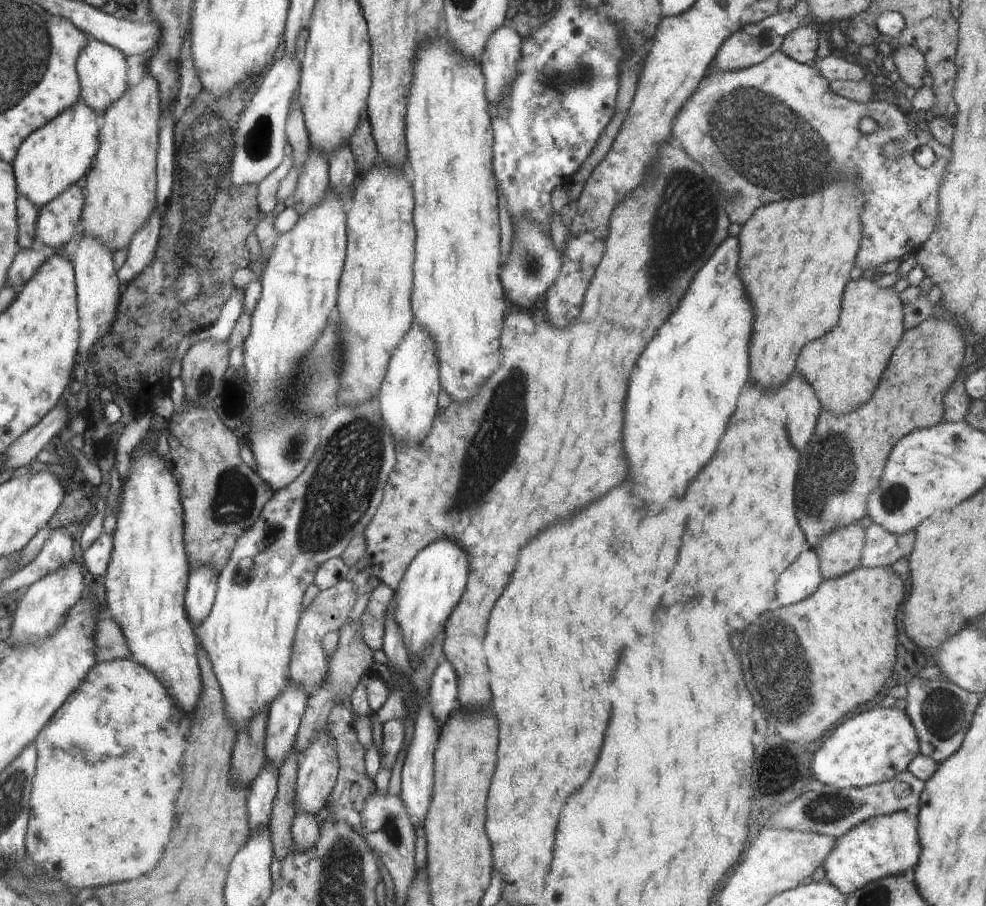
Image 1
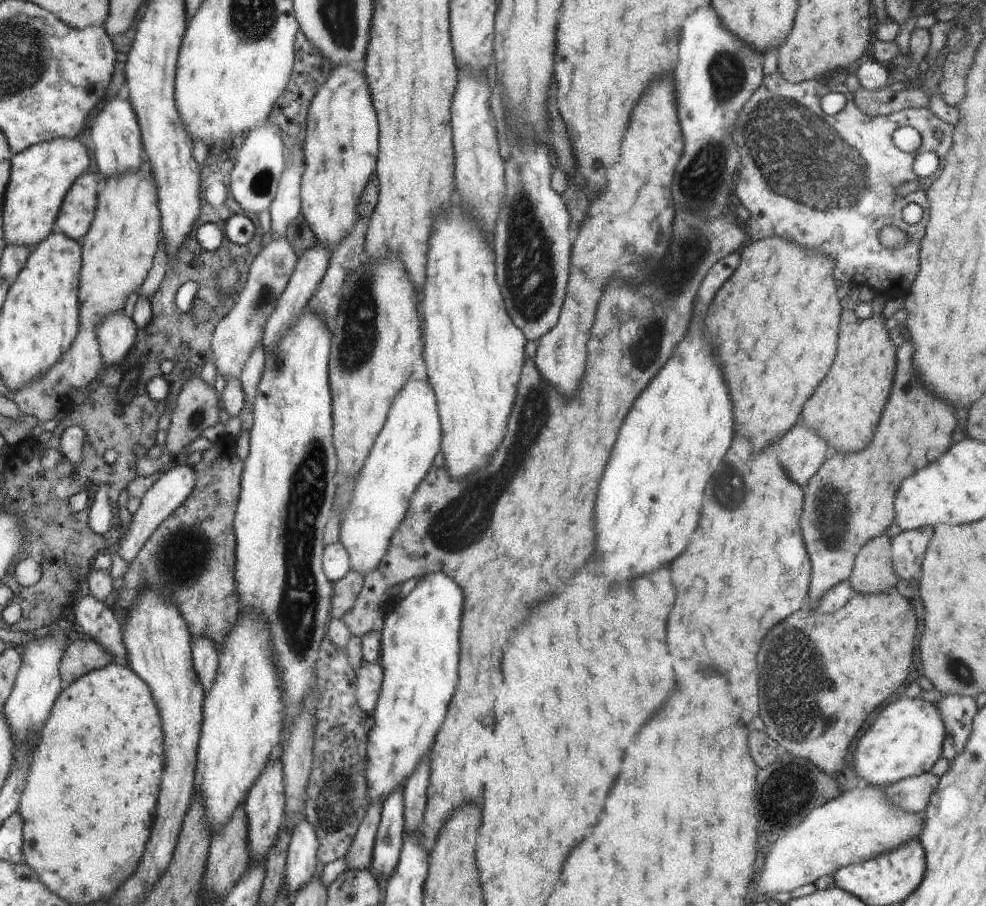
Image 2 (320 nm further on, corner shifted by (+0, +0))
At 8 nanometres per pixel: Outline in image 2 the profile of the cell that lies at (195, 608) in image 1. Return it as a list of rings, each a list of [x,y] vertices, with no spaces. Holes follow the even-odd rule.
[[[191,636],[192,651],[194,652],[195,670],[199,672],[200,682],[204,691],[211,690],[212,684],[219,674],[218,651],[212,638],[206,636]]]

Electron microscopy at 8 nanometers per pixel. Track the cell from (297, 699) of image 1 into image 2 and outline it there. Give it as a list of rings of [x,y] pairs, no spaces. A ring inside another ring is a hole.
[[[280,760],[270,761],[267,769],[260,774],[259,781],[251,787],[247,795],[247,801],[243,806],[247,810],[249,823],[248,835],[251,846],[251,862],[260,860],[265,863],[267,855],[272,851],[272,844],[276,844],[276,838],[280,833],[280,824],[284,819],[286,810],[286,788],[284,788],[284,768]]]

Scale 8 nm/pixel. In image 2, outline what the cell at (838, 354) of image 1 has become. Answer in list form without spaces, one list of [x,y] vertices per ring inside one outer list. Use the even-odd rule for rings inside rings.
[[[853,310],[841,312],[838,354],[822,386],[816,388],[802,410],[804,424],[816,430],[832,450],[862,450],[880,422],[894,380],[897,352],[884,322],[884,317],[860,321]]]

